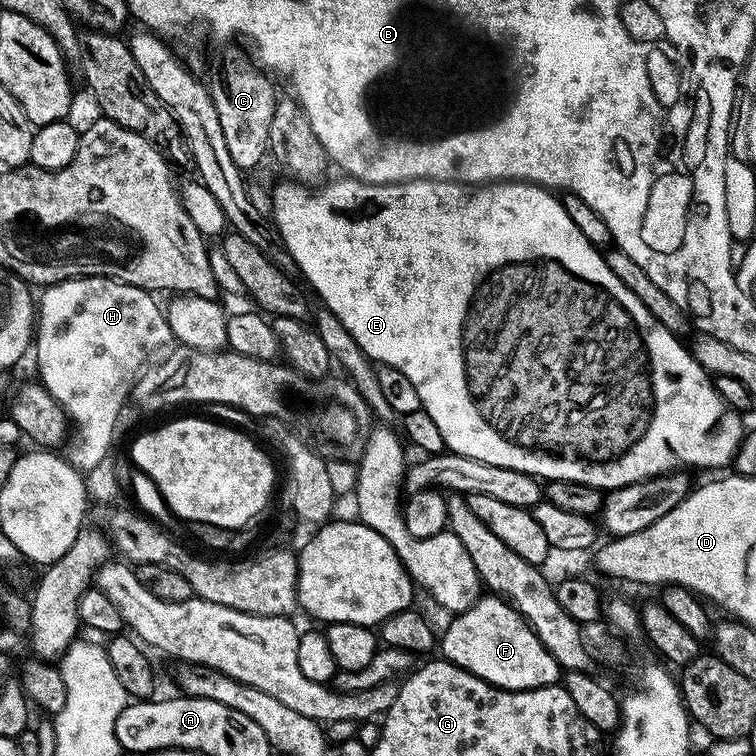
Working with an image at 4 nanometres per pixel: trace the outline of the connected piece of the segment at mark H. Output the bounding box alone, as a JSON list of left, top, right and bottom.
[34,276,173,455]

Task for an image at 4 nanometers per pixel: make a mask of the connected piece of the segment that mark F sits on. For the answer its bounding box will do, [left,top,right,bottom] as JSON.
[438,594,561,692]

